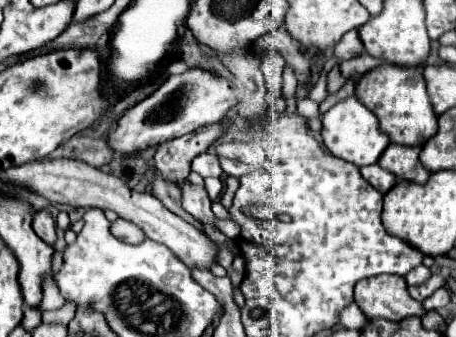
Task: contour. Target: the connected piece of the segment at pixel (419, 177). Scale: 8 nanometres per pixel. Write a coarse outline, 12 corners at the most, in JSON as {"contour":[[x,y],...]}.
{"contour":[[391,143],[379,165],[397,179],[427,183],[421,147]]}

